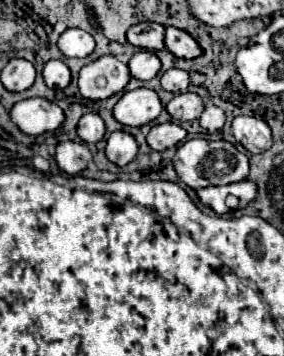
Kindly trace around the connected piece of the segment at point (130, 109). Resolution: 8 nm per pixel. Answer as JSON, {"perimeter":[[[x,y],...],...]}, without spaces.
{"perimeter":[[[141,87],[135,91],[127,91],[115,105],[113,115],[121,125],[143,127],[143,125],[151,123],[153,119],[157,119],[161,109],[163,109],[163,105],[161,105],[157,93]]]}

